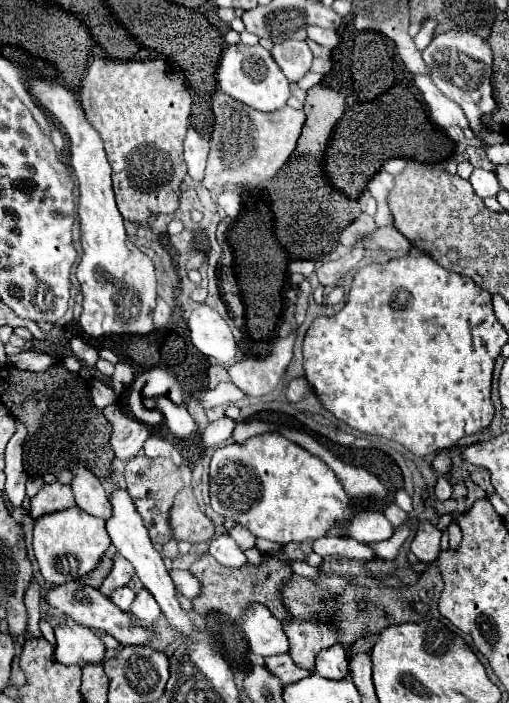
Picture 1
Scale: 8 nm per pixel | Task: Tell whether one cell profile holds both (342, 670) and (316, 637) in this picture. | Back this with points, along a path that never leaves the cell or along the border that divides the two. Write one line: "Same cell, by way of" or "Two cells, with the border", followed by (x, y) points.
Two cells, with the border (316, 672), (316, 655), (319, 655), (320, 651), (323, 651), (324, 649), (329, 649), (330, 647), (332, 647), (332, 645), (337, 644)

